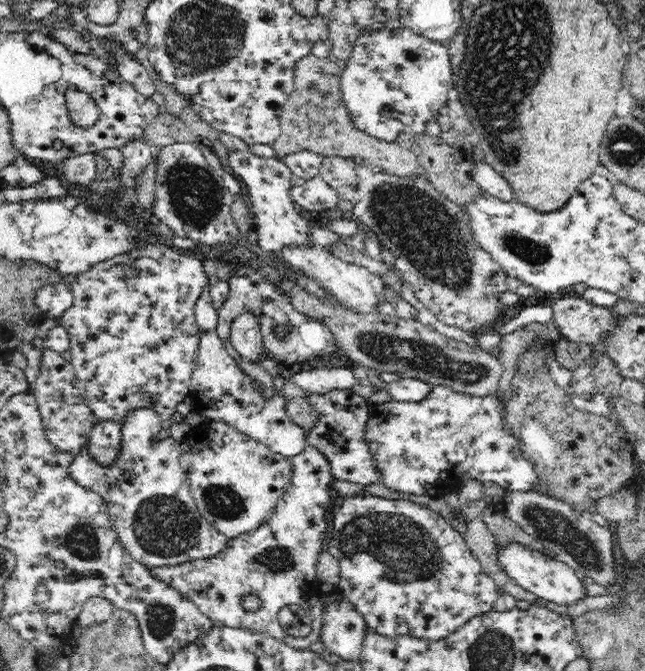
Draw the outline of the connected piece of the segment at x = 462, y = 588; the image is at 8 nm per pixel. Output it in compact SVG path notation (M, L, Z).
M363 494L353 497L337 497L334 502L334 518L330 542L327 551L338 559L340 568L340 583L338 588L348 596L348 599L356 605L356 609L366 620L367 626L374 632L385 636L410 635L426 639L444 639L454 632L460 625L464 625L472 616L491 612L494 602L498 598L498 587L478 563L472 554L472 550L466 544L466 538L457 532L450 522L447 522L439 513L428 509L424 505L408 500L392 500L373 495Z

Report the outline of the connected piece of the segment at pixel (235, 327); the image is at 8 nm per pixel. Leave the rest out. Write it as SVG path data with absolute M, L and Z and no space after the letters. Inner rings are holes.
M246 308L233 319L228 337L246 361L254 361L258 356L265 354L261 324L251 308Z

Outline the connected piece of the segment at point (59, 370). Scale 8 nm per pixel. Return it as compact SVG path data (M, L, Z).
M44 350L43 363L38 377L30 383L28 392L34 395L46 440L62 452L77 455L87 444L91 430L96 425L92 409L82 397L82 387L76 379L72 363L62 358L59 352Z

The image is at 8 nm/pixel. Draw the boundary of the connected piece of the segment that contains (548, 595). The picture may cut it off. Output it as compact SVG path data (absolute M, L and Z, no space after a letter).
M510 543L498 548L498 559L508 576L513 578L520 587L534 593L538 599L544 599L560 606L576 606L580 600L588 597L588 591L582 584L583 580L566 563L533 550L527 545Z

